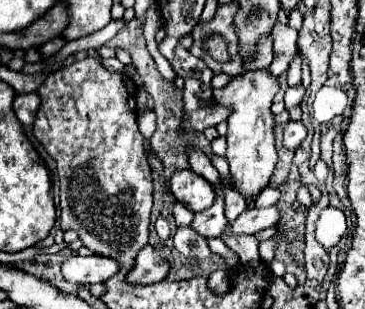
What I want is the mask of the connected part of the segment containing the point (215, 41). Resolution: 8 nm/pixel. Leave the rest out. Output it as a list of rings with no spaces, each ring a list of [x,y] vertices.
[[[217,33],[211,35],[211,37],[205,37],[203,49],[205,49],[215,61],[219,61],[219,63],[231,61],[231,57],[229,57],[229,53],[227,53],[227,41],[225,41],[225,37],[221,37],[221,35],[217,35]]]

